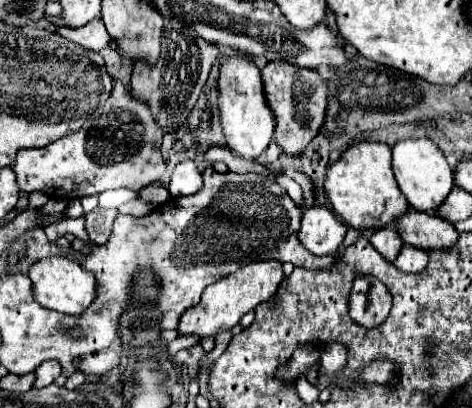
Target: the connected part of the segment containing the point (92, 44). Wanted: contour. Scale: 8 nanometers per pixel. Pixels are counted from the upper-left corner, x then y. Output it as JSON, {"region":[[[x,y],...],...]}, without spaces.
{"region":[[[95,18],[91,22],[87,22],[81,28],[57,28],[57,26],[49,26],[49,30],[61,34],[63,38],[87,48],[87,50],[103,50],[105,46],[111,44],[111,36],[105,30],[105,24],[101,18]]]}

